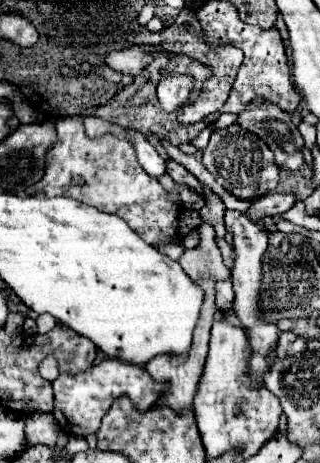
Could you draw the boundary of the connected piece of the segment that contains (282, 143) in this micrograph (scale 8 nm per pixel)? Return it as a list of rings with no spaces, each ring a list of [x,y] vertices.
[[[269,100],[259,106],[247,104],[245,110],[237,114],[237,124],[267,142],[267,146],[275,152],[277,166],[291,172],[303,168],[303,136],[291,122],[289,112],[283,112]]]

